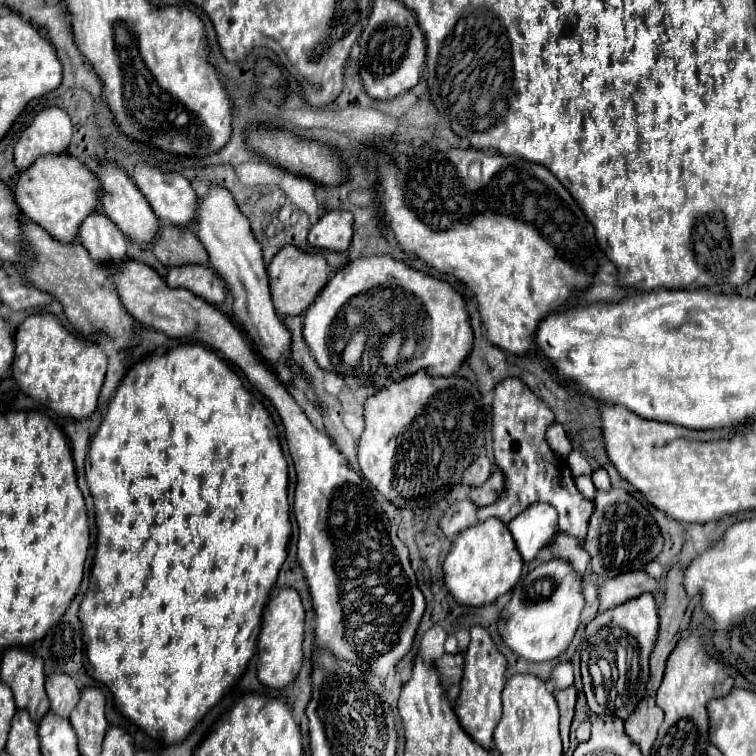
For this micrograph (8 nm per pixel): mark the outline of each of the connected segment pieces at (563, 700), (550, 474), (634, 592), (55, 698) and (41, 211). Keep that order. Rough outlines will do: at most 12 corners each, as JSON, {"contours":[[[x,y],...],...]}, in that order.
{"contours":[[[577,689],[553,691],[561,713],[563,749],[569,749],[569,727],[575,713]],[[521,379],[495,387],[499,503],[479,521],[515,519],[533,503],[559,533],[587,537],[593,501],[545,441],[553,411]],[[629,571],[599,583],[599,611],[643,593],[657,597],[659,581]],[[53,671],[45,679],[51,711],[67,719],[79,701],[69,675]],[[39,157],[11,191],[23,217],[63,243],[97,209],[95,175]]]}

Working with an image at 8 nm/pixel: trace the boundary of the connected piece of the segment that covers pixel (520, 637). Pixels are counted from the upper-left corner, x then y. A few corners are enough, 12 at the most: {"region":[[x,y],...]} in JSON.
{"region":[[567,559],[527,573],[501,611],[503,641],[527,661],[559,659],[583,607]]}

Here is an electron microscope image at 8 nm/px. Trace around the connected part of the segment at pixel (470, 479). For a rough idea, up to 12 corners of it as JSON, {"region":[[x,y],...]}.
{"region":[[481,455],[463,473],[463,485],[481,487],[491,463]]}

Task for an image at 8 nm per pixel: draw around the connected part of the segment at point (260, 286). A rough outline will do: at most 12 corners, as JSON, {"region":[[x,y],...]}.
{"region":[[223,185],[197,199],[193,229],[259,355],[289,371],[261,247]]}

